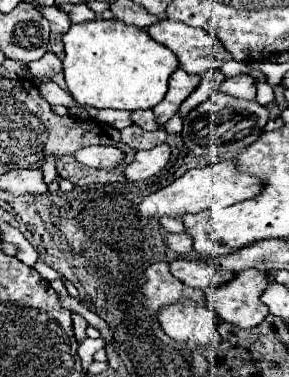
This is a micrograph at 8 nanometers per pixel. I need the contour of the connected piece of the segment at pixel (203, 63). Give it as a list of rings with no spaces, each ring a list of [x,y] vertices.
[[[163,18],[161,22],[145,28],[149,32],[149,36],[155,42],[161,42],[163,46],[167,46],[169,50],[173,50],[179,58],[179,66],[187,72],[187,74],[197,74],[197,76],[205,76],[211,70],[221,70],[221,66],[231,58],[231,54],[225,50],[225,46],[221,44],[221,40],[217,40],[217,36],[213,36],[211,32],[205,32],[203,28],[191,28],[187,24],[181,24],[177,20],[169,20]]]

